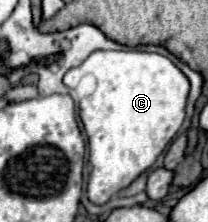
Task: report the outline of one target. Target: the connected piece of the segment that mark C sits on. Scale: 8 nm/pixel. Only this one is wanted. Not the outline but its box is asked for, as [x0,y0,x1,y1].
[64,50,190,204]

